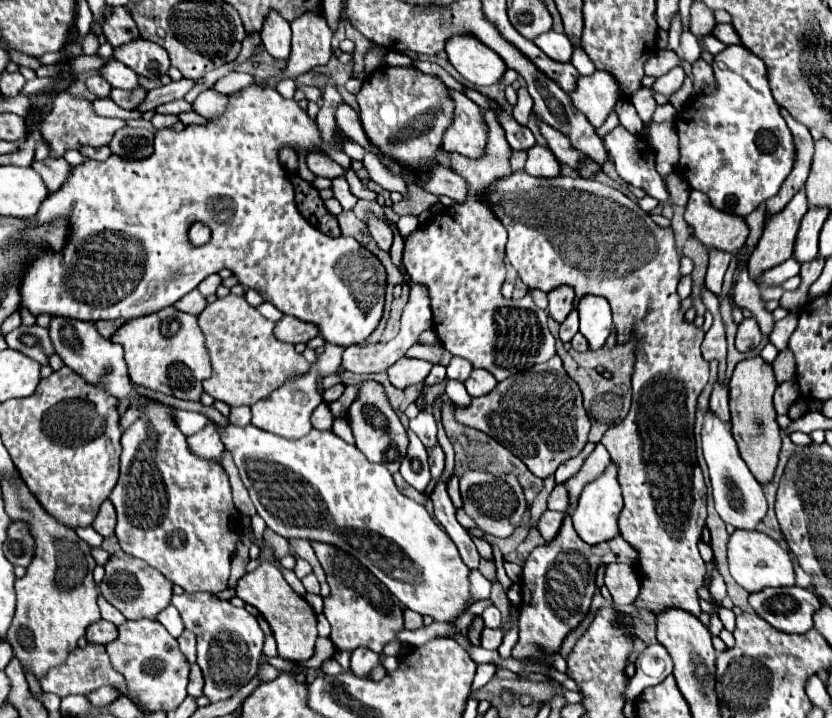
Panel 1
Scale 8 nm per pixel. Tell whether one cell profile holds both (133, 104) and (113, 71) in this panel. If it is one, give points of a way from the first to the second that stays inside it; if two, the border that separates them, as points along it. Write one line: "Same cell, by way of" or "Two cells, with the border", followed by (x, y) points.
Two cells, with the border (112, 89), (131, 91), (137, 88), (137, 86), (139, 85)

